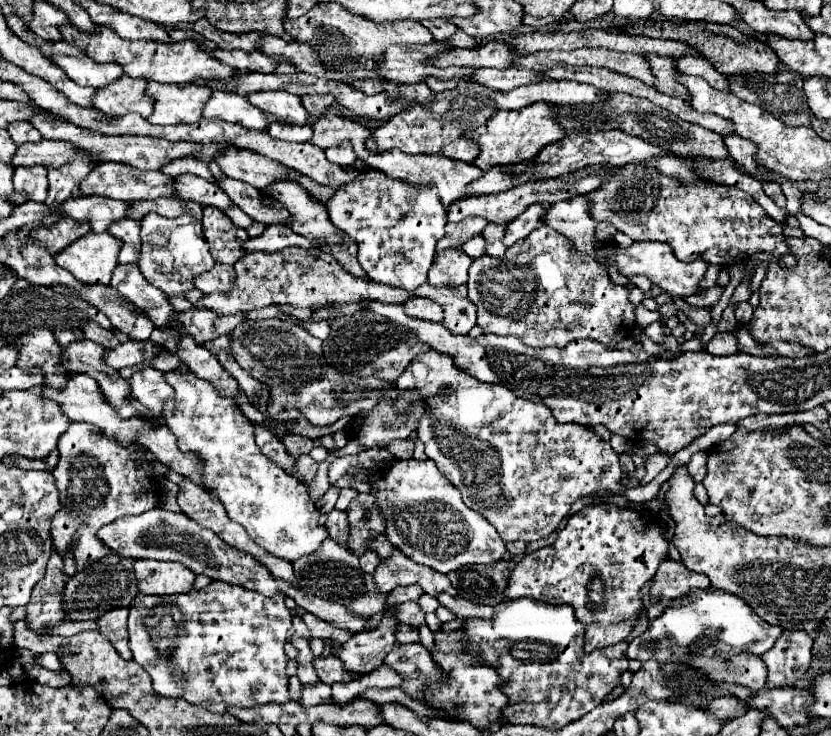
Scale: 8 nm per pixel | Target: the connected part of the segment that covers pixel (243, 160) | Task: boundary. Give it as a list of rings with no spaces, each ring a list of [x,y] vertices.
[[[231,148],[225,154],[221,154],[217,164],[221,166],[225,176],[245,180],[251,186],[257,186],[259,190],[265,190],[269,184],[277,180],[289,180],[289,172],[291,172],[289,168],[279,166],[275,160],[237,148]]]

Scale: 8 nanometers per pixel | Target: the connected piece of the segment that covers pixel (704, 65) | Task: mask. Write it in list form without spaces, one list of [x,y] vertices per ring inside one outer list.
[[[685,56],[677,60],[677,68],[681,70],[681,74],[693,74],[693,76],[701,76],[703,80],[707,80],[713,88],[729,92],[729,82],[723,74],[719,74],[707,60],[703,58],[695,58],[695,56]]]

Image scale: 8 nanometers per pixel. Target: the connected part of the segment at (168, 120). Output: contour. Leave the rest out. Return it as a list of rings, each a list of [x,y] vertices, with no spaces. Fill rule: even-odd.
[[[197,82],[187,84],[147,84],[147,94],[155,98],[155,110],[147,118],[151,124],[193,124],[201,120],[201,108],[211,96],[211,88]]]

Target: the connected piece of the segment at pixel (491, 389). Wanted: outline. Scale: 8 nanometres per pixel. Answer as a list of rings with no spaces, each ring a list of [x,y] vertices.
[[[429,350],[423,352],[421,356],[417,356],[415,360],[411,360],[411,364],[407,366],[407,370],[403,370],[403,374],[397,378],[397,388],[419,388],[423,396],[427,396],[427,406],[431,412],[427,412],[421,420],[419,420],[419,428],[417,428],[417,436],[419,440],[423,440],[425,444],[425,454],[437,464],[437,468],[447,476],[447,480],[459,488],[459,492],[463,494],[463,502],[477,510],[481,516],[485,516],[499,532],[501,540],[505,540],[505,544],[515,542],[515,540],[523,540],[523,542],[533,542],[533,540],[543,540],[547,538],[551,532],[555,532],[555,528],[559,526],[559,522],[567,516],[567,512],[571,510],[571,504],[583,496],[591,496],[597,492],[611,492],[611,494],[623,494],[627,490],[627,486],[623,486],[621,478],[623,472],[619,468],[619,456],[617,452],[611,448],[609,442],[605,442],[603,438],[599,438],[593,428],[585,428],[583,424],[557,424],[557,420],[553,420],[553,412],[549,412],[549,408],[545,408],[545,404],[535,404],[529,400],[523,400],[519,396],[515,396],[513,392],[509,392],[509,388],[501,386],[501,384],[485,384],[479,382],[477,378],[457,370],[453,366],[453,360],[441,352]]]

